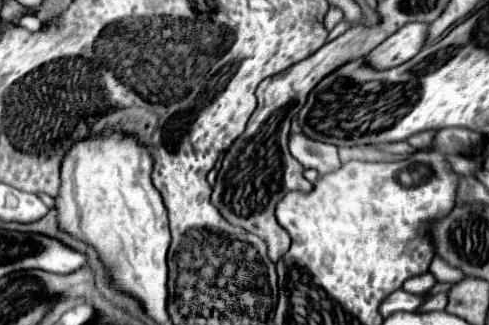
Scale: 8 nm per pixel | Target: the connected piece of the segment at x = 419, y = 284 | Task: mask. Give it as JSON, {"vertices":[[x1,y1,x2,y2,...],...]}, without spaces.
{"vertices":[[426,272,426,274,420,274,416,278,408,278,402,284,402,288,408,292,414,292,414,294,422,294,422,292,428,292,434,284,436,284,436,278,430,272]]}

